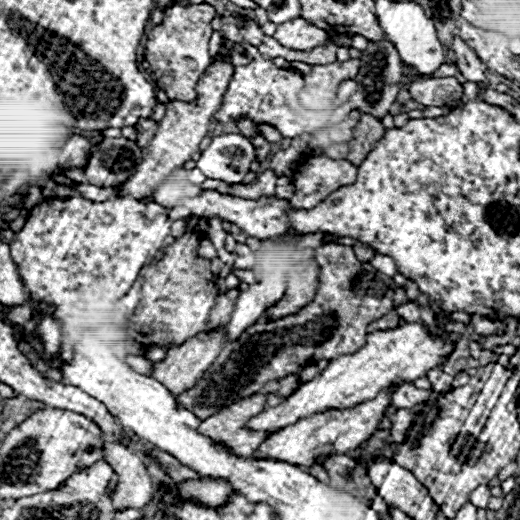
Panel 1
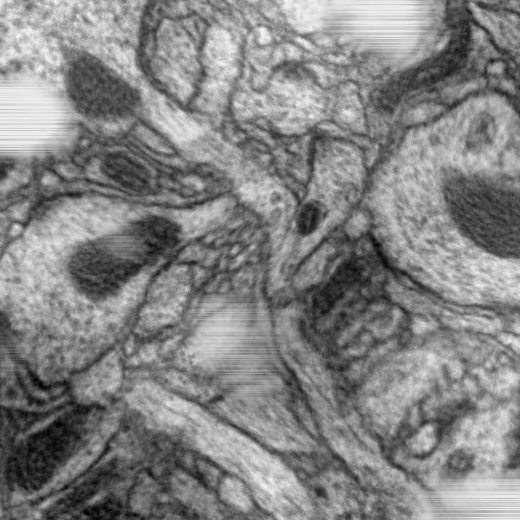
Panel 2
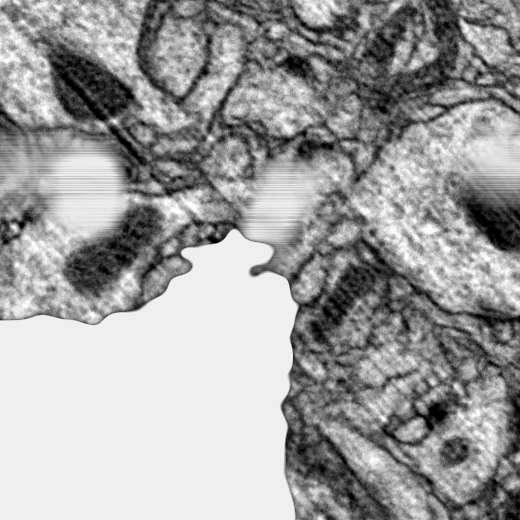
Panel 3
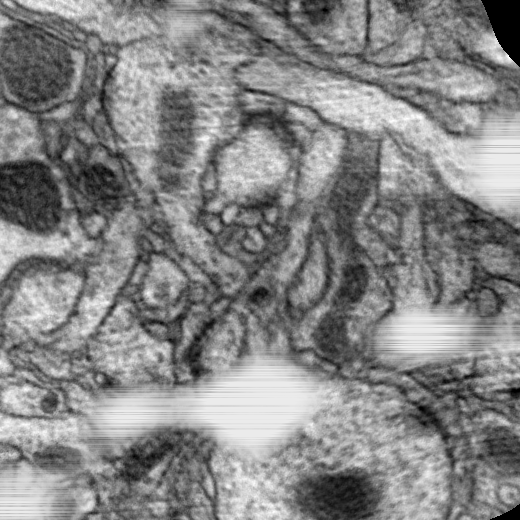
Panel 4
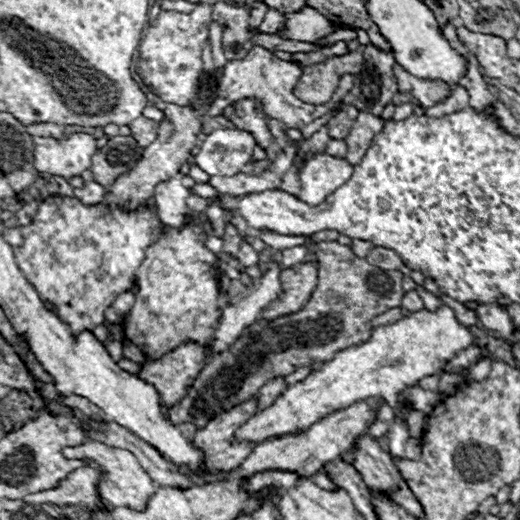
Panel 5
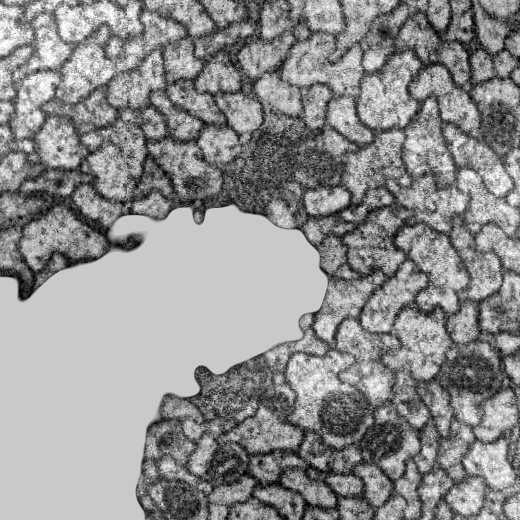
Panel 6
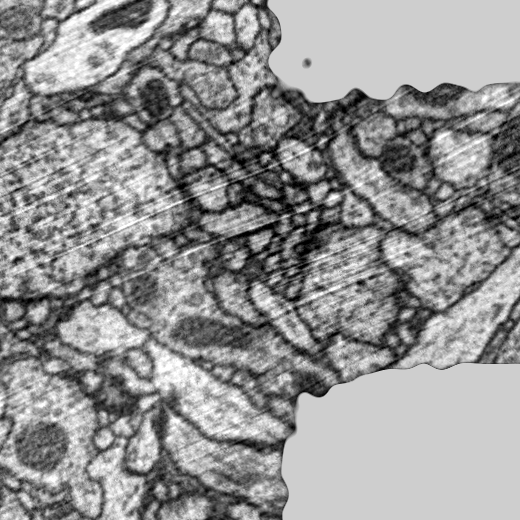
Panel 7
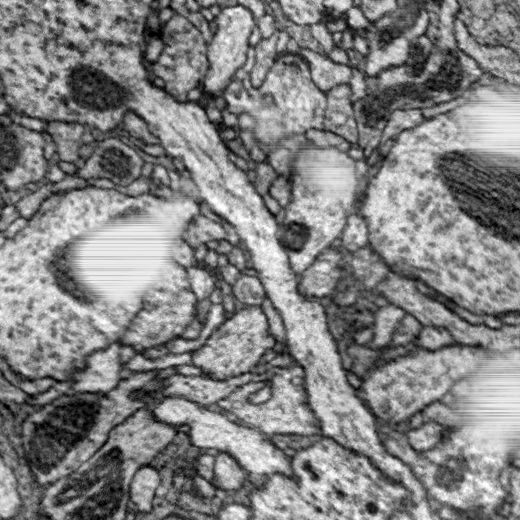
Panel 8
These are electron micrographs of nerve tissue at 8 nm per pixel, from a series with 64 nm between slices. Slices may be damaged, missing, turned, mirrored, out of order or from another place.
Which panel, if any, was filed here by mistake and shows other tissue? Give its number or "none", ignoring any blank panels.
6

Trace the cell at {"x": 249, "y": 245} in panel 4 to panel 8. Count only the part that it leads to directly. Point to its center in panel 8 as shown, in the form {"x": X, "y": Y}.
{"x": 231, "y": 274}

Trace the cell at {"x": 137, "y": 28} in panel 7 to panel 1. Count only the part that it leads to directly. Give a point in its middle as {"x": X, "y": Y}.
{"x": 407, "y": 26}

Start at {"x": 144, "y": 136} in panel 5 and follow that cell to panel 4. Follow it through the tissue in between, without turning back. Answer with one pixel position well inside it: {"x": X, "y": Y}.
{"x": 94, "y": 223}

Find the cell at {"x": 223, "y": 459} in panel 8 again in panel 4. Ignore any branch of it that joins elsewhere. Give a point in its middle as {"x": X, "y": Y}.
{"x": 461, "y": 118}

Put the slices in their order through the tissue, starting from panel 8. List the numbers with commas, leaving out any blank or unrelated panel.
8, 2, 3, 4, 1, 5, 7

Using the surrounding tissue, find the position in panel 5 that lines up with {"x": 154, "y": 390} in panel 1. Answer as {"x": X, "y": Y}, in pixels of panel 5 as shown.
{"x": 156, "y": 395}

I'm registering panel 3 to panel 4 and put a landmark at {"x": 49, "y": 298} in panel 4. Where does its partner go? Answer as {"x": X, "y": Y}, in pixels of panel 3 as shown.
{"x": 179, "y": 58}

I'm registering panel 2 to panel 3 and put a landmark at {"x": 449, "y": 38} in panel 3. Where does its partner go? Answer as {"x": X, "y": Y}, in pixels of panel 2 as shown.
{"x": 460, "y": 24}

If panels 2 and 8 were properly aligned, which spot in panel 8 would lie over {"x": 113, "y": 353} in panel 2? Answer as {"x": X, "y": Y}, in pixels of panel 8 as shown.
{"x": 104, "y": 355}

